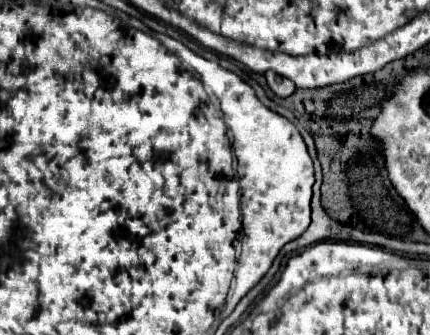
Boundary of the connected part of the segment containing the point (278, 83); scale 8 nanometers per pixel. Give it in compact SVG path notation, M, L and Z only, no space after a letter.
M271 70L265 72L265 78L267 78L267 86L269 86L279 98L287 98L287 96L291 96L291 94L295 92L295 86L293 86L291 80L287 80L287 78L271 72Z

